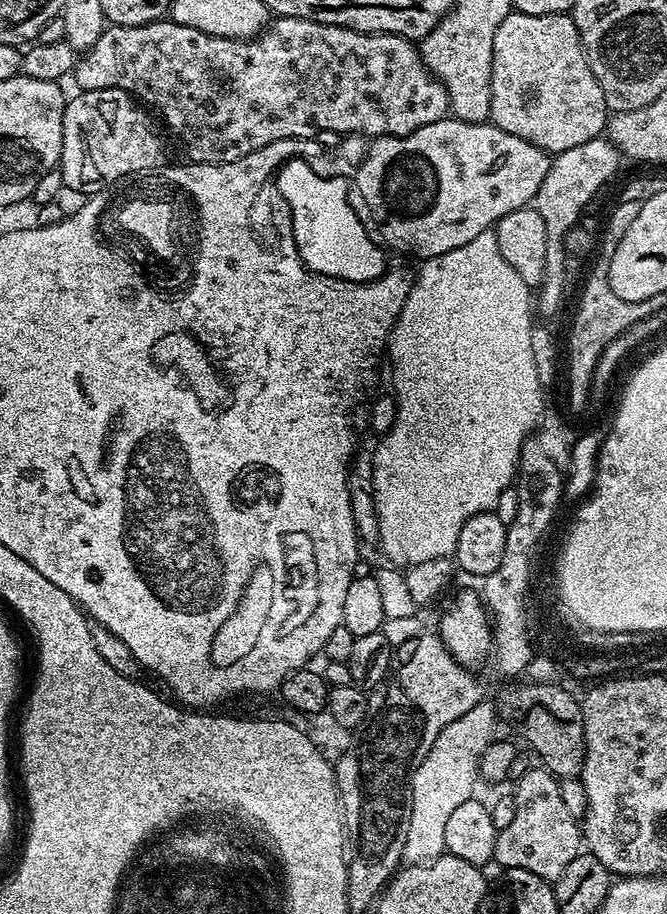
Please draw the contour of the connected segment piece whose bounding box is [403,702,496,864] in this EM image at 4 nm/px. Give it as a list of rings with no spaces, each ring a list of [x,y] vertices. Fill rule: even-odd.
[[[487,702],[475,704],[462,718],[450,722],[450,726],[439,729],[433,735],[433,745],[422,758],[419,765],[413,767],[410,772],[410,806],[409,806],[409,830],[406,834],[403,859],[408,864],[423,864],[436,859],[445,851],[444,835],[446,834],[446,822],[450,814],[462,802],[473,799],[472,787],[478,784],[478,769],[480,759],[486,750],[486,746],[492,743],[496,728],[496,712]]]

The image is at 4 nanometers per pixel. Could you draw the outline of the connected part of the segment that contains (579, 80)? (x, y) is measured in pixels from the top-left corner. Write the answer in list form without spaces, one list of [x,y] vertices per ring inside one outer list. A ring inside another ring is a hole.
[[[511,11],[506,18],[502,18],[502,22],[498,26],[498,34],[494,34],[494,58],[492,59],[492,115],[491,123],[497,128],[506,130],[510,134],[514,134],[518,138],[522,138],[526,142],[530,142],[534,146],[538,146],[542,151],[549,154],[557,152],[565,152],[574,146],[582,146],[582,142],[590,142],[597,139],[605,131],[606,125],[610,119],[610,109],[606,106],[604,95],[602,94],[602,86],[598,82],[598,78],[594,78],[594,74],[588,65],[588,59],[584,53],[584,48],[580,45],[580,35],[574,26],[571,15],[565,14],[522,14],[518,11]]]

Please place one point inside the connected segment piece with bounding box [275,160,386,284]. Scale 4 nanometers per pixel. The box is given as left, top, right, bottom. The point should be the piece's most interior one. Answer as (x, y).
(331, 239)

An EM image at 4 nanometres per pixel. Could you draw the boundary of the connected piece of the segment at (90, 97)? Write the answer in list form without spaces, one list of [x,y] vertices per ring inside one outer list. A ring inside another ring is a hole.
[[[107,88],[93,92],[80,90],[75,94],[77,96],[73,100],[71,97],[64,106],[64,141],[58,165],[64,187],[87,194],[100,194],[108,185],[132,175],[133,172],[150,172],[161,167],[164,144],[160,141],[151,118],[147,116],[149,113],[129,93],[117,88]]]

